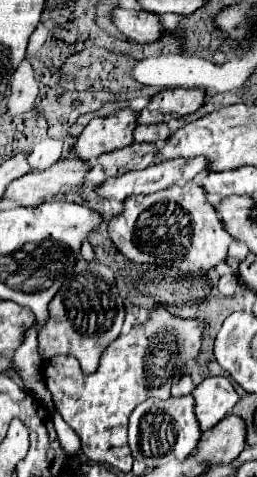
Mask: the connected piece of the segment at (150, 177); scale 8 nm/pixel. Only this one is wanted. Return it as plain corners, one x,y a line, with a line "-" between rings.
207,157
169,159
155,163
143,171
131,171
115,179
107,179
99,187
99,195
107,199
111,197
115,201
125,201
129,195
149,195
173,183
187,183
205,169
209,169

